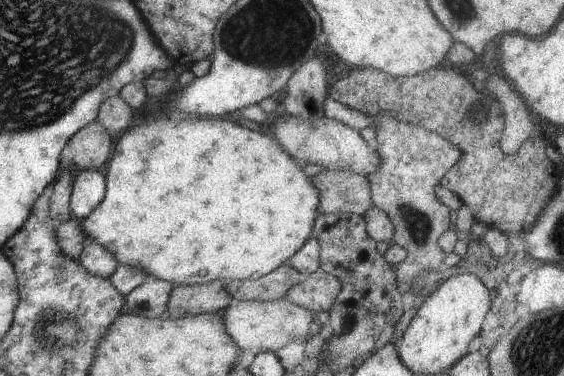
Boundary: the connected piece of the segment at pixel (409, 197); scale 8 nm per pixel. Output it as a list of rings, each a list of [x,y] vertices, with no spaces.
[[[386,113],[376,114],[372,117],[377,121],[375,141],[381,162],[377,170],[374,173],[368,174],[366,178],[369,183],[371,205],[384,211],[392,220],[393,234],[390,243],[398,244],[405,251],[403,260],[394,266],[397,290],[402,295],[411,291],[411,284],[420,274],[431,271],[440,272],[445,268],[442,260],[447,253],[441,250],[437,239],[441,236],[441,233],[444,233],[450,227],[450,211],[436,197],[434,186],[446,173],[446,170],[450,169],[450,166],[457,160],[458,149],[450,145],[450,142],[446,141],[446,139],[434,132],[425,130],[419,125],[401,122]]]

